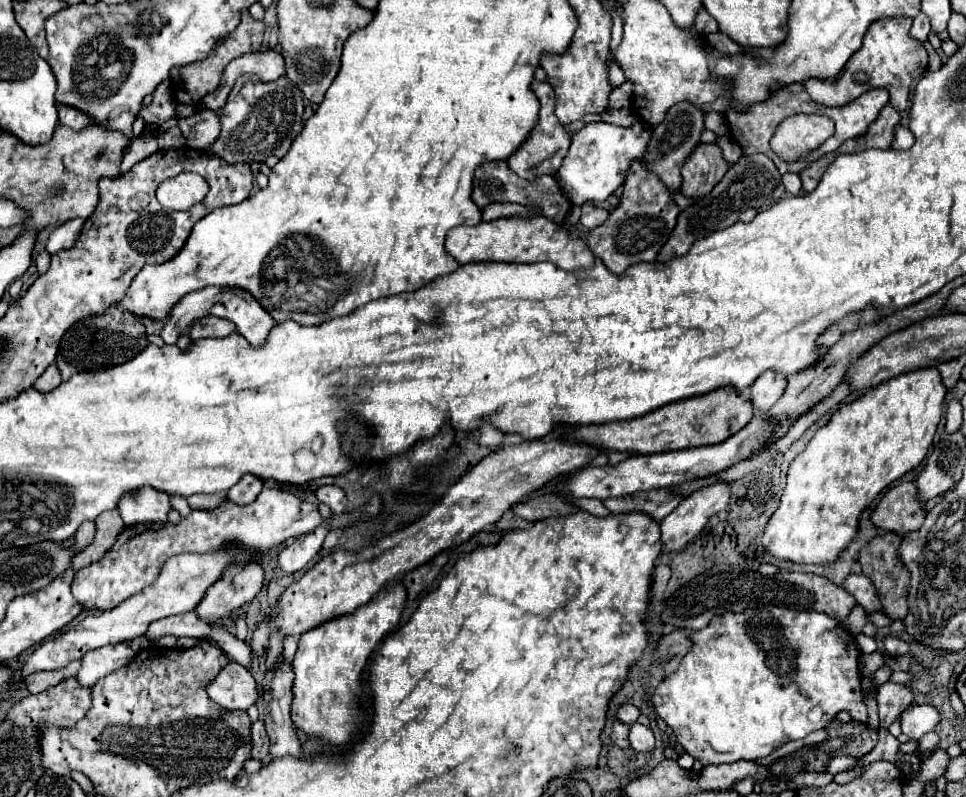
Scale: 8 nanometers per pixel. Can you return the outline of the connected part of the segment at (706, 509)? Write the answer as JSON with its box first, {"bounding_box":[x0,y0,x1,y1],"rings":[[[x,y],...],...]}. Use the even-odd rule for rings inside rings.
{"bounding_box":[659,480,731,552],"rings":[[[719,480],[719,482],[711,484],[711,486],[695,490],[667,518],[663,518],[659,522],[659,526],[661,526],[661,540],[665,544],[663,550],[665,552],[677,552],[677,550],[685,548],[705,528],[705,524],[709,522],[709,518],[715,516],[715,514],[719,514],[721,510],[725,510],[729,504],[731,504],[731,486],[727,482]]]}

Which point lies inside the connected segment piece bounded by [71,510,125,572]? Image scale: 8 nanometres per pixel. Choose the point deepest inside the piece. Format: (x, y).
(109, 525)

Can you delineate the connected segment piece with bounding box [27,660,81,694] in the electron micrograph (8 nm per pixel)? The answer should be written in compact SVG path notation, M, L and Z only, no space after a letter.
M77 660L77 662L71 662L65 670L35 672L35 674L27 676L27 690L29 690L31 694L35 694L35 692L43 692L45 688L49 688L49 686L57 684L59 680L65 680L65 678L69 678L69 676L75 676L75 674L77 674L77 670L79 670L79 666L81 666L81 662Z

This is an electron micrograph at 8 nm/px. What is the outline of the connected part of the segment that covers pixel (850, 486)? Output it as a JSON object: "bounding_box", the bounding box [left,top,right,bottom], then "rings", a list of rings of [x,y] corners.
{"bounding_box":[763,368,947,564],"rings":[[[921,368],[895,376],[873,388],[853,404],[839,408],[831,416],[831,422],[817,430],[803,454],[799,454],[791,462],[781,504],[767,522],[763,534],[765,550],[779,560],[801,564],[833,564],[859,534],[859,516],[863,514],[863,510],[891,482],[917,468],[925,458],[941,420],[941,404],[945,400],[945,394],[947,390],[937,368]]]}

